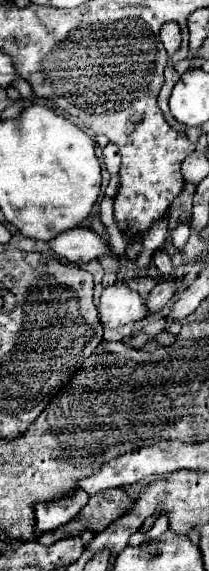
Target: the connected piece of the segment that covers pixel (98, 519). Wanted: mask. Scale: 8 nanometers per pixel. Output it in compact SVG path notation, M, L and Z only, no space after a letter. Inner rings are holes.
M105 490L89 498L87 506L75 516L75 520L67 522L63 528L41 534L39 544L51 546L63 538L79 536L81 530L91 530L93 534L107 528L115 518L123 516L131 508L133 500L127 498L125 490Z

